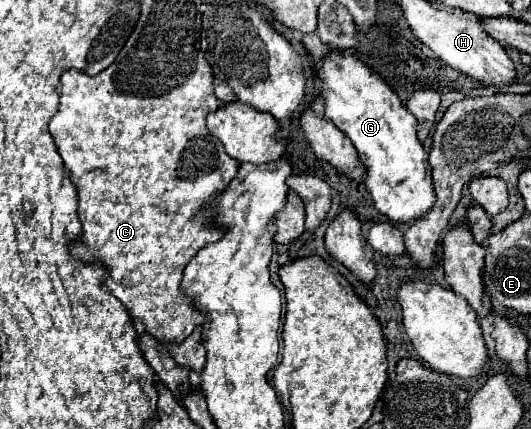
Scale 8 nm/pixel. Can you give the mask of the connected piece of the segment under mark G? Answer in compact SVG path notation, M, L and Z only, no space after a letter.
M330 49L322 63L316 67L316 77L322 81L320 97L324 99L324 115L330 119L356 147L360 163L364 165L364 185L370 191L374 205L380 213L388 215L394 223L406 223L426 213L428 207L434 205L432 193L432 175L428 165L428 153L416 137L416 117L408 113L402 105L400 97L392 91L392 87L380 77L380 73L372 71L366 63L362 63L356 55L346 55L342 49Z

